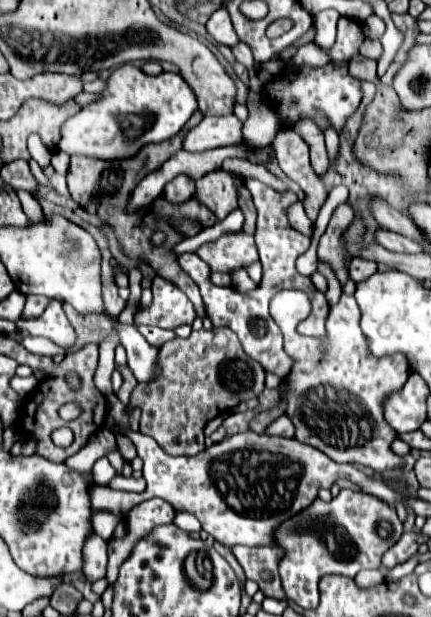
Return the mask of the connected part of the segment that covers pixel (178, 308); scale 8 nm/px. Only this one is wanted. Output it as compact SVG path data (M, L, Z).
M154 277L152 281L152 305L138 309L134 325L158 325L162 329L176 329L180 325L192 325L196 319L190 299L174 283Z

